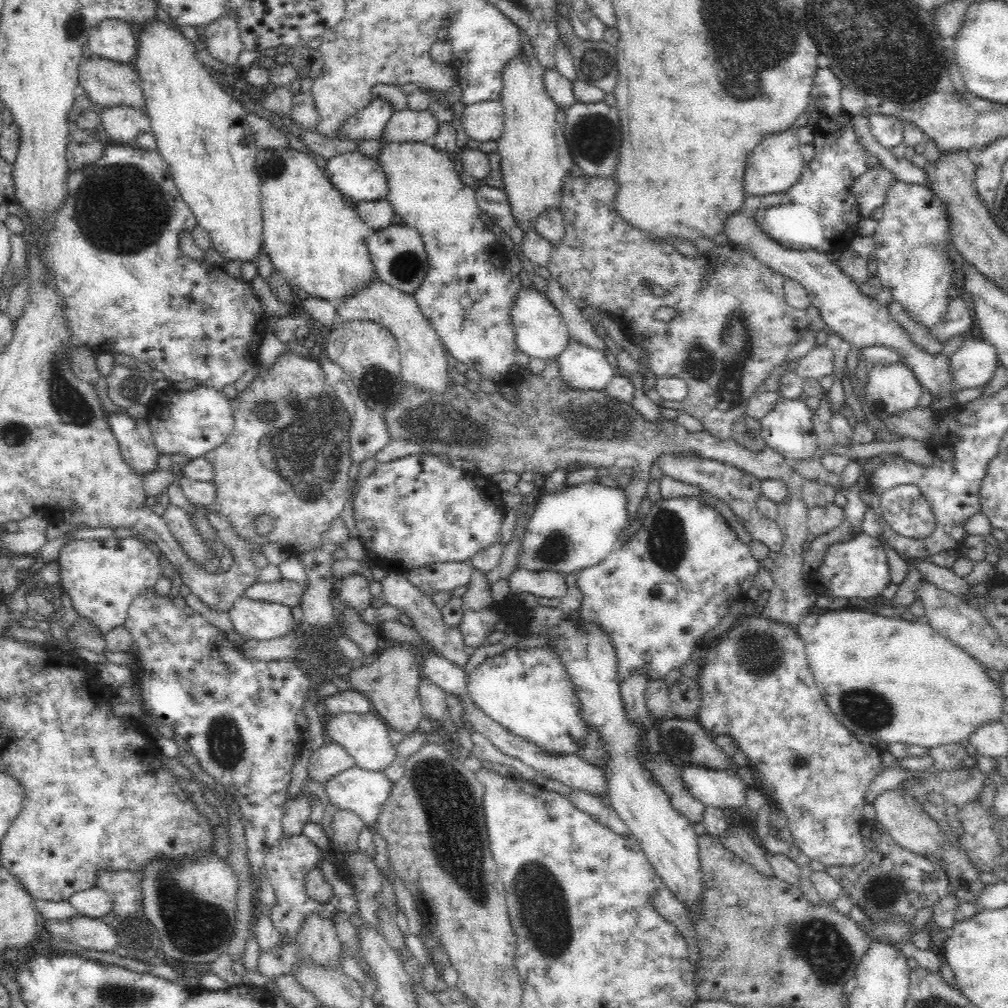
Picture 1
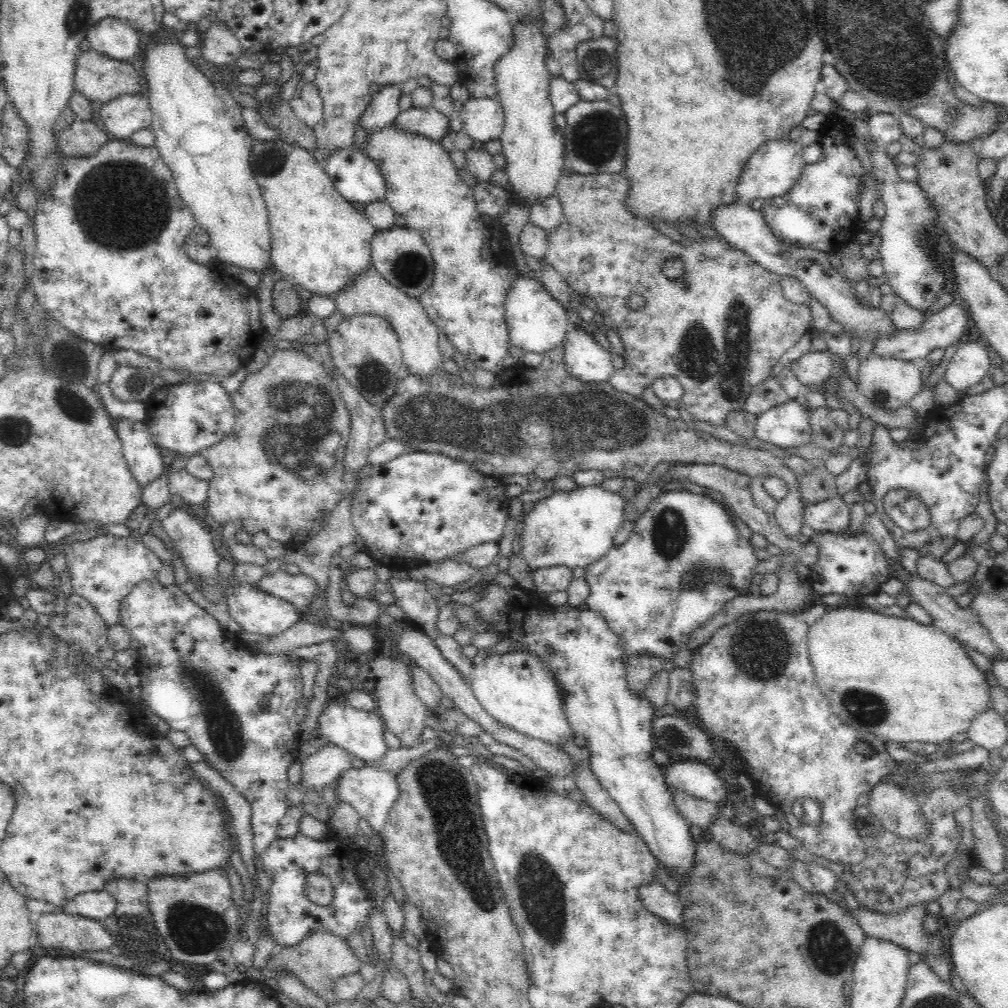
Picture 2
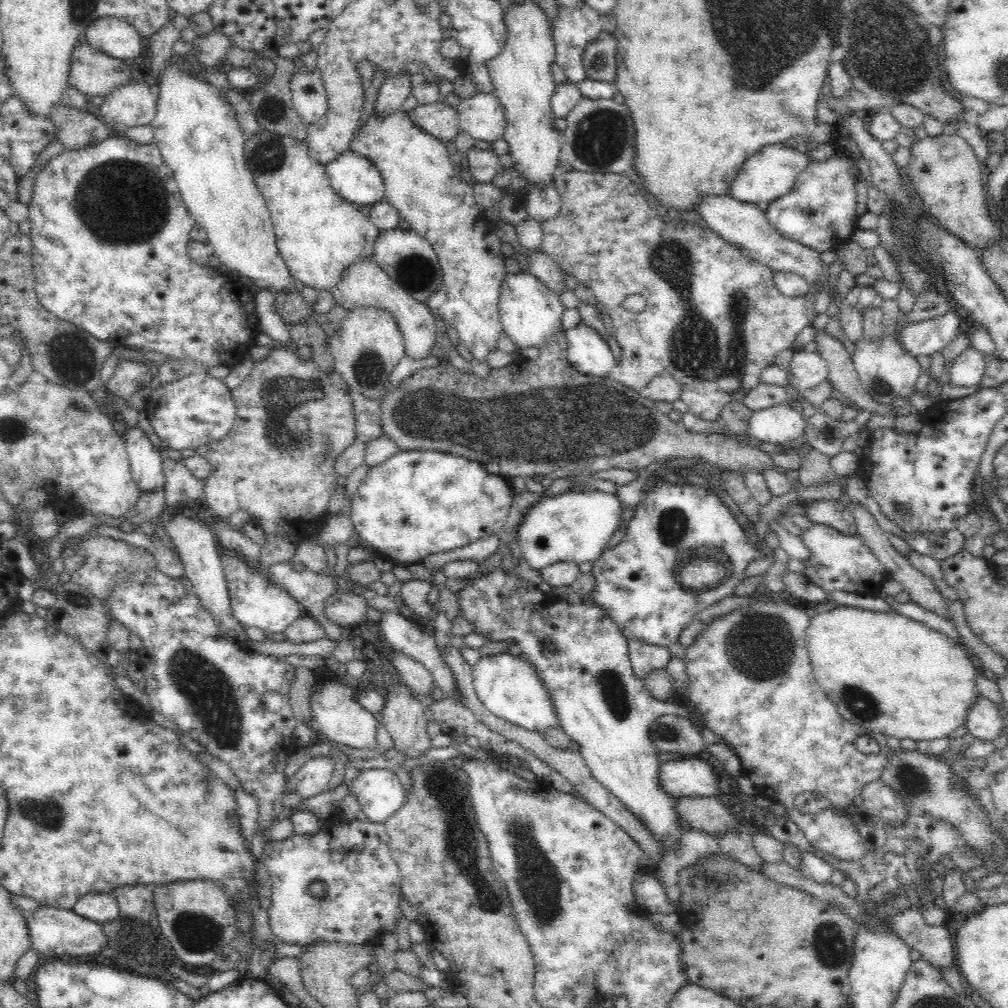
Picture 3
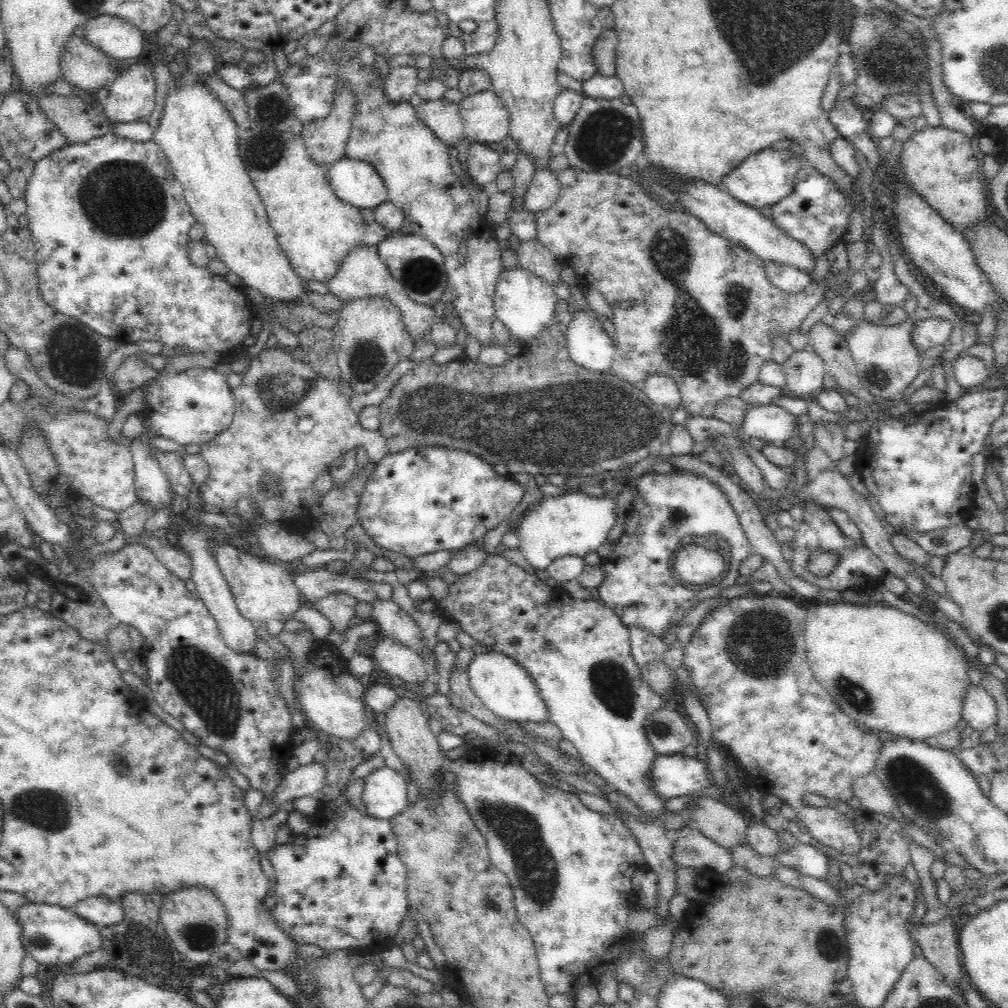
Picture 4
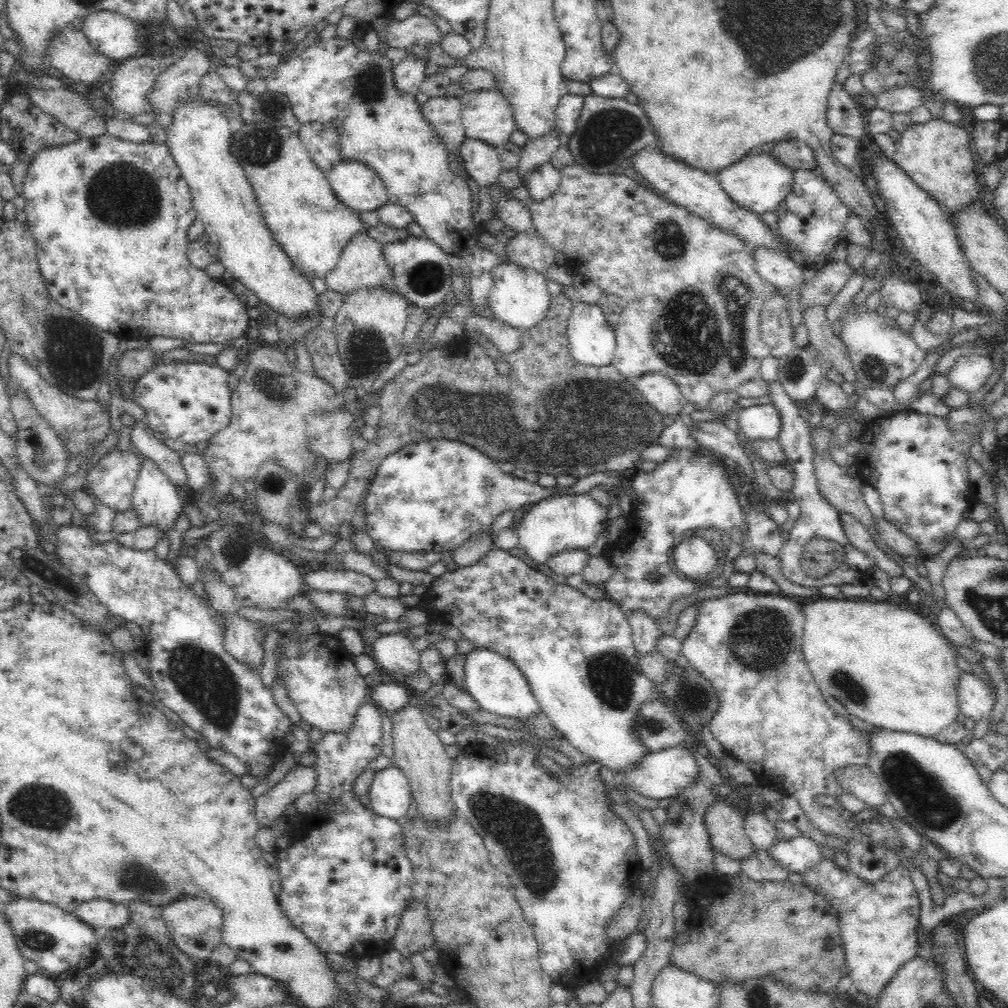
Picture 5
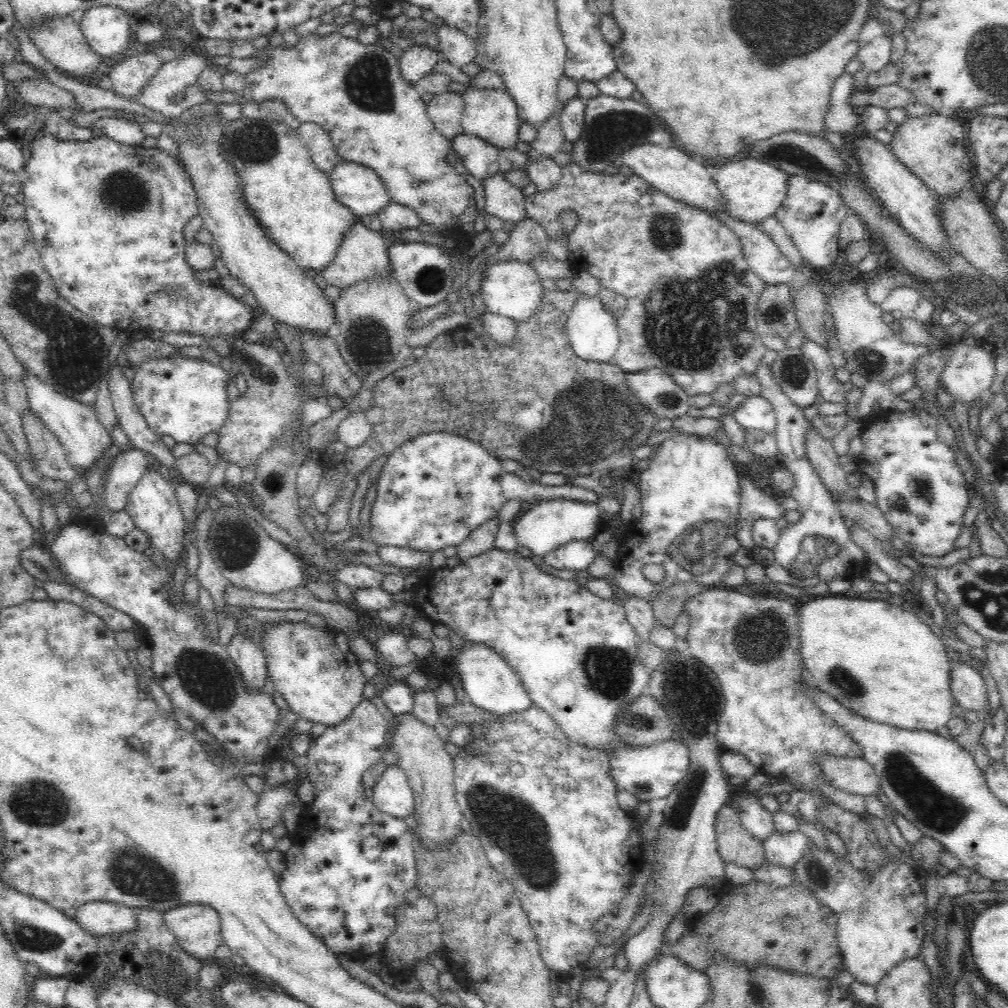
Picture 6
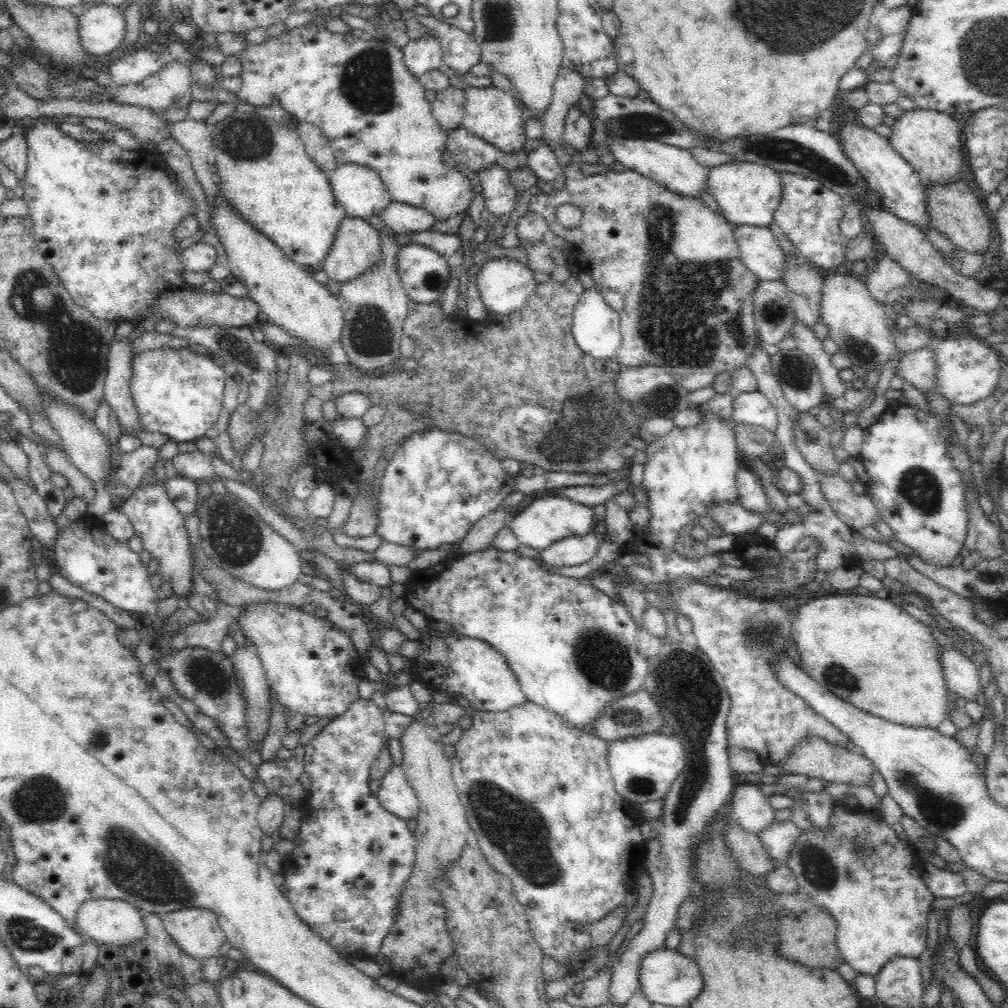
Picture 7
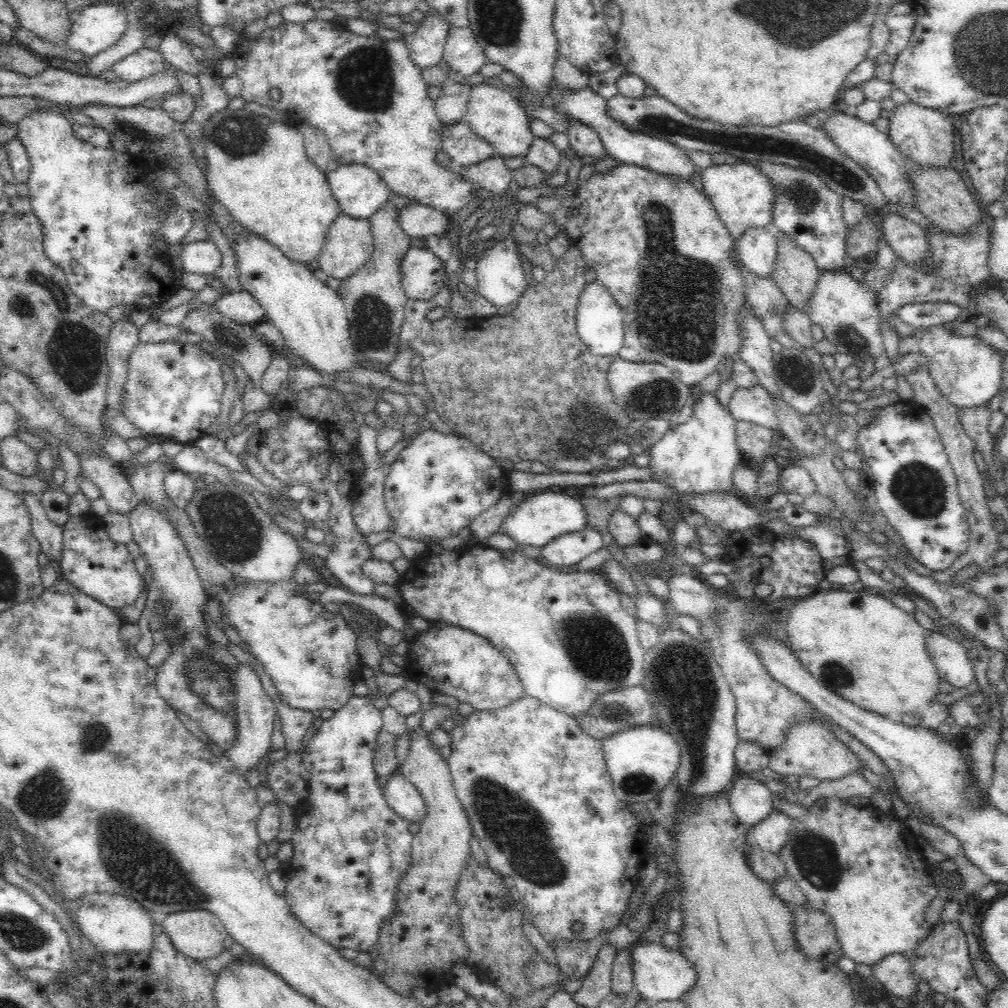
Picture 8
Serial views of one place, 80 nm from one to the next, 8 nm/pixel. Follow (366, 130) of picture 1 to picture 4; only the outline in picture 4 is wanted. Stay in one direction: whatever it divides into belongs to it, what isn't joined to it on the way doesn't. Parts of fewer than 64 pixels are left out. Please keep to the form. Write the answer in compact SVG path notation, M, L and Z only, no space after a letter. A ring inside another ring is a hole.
M398 66L385 78L384 93L390 103L408 101L415 95L418 82L418 68Z

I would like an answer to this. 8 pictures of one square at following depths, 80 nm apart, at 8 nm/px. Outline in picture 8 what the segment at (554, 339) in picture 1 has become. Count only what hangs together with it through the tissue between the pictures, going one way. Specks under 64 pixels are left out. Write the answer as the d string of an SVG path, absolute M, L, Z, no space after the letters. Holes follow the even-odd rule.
M511 234L506 235L502 240L496 242L488 250L480 250L480 258L475 264L477 281L479 284L479 294L496 308L502 308L516 304L524 291L529 287L526 276L521 266L518 245L515 237Z

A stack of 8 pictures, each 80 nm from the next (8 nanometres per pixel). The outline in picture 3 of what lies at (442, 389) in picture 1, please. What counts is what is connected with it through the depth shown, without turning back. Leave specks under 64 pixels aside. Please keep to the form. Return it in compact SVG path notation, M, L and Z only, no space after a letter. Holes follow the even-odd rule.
M364 260L358 264L352 264L343 274L343 279L330 290L336 305L349 310L358 307L374 307L392 313L402 340L404 352L414 360L426 360L433 355L436 342L436 329L434 329L434 315L423 302L416 300L404 287L392 282L392 279L372 260Z

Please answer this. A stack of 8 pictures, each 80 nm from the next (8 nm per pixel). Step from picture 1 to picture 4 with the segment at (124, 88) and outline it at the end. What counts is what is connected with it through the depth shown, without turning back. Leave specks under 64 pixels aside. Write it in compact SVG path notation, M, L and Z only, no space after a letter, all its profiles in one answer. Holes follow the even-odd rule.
M71 37L62 54L63 79L88 93L108 88L110 82L122 74L119 61L89 44L84 37Z

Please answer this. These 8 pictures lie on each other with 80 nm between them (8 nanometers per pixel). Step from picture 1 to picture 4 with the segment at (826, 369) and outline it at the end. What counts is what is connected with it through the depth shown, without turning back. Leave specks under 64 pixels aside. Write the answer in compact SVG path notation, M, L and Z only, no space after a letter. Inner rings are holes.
M805 349L794 351L781 367L787 379L785 394L790 396L806 397L810 392L818 390L826 372L820 355Z

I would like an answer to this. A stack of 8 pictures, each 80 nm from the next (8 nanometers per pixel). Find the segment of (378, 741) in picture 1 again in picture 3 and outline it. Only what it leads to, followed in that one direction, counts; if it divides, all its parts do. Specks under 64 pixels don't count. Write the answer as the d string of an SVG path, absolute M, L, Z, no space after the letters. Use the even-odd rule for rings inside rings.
M333 674L330 679L320 681L319 684L318 691L310 697L310 706L320 732L334 743L364 750L364 752L374 752L379 746L376 733L379 722L373 712L368 712L356 701L355 694L359 690L335 678Z

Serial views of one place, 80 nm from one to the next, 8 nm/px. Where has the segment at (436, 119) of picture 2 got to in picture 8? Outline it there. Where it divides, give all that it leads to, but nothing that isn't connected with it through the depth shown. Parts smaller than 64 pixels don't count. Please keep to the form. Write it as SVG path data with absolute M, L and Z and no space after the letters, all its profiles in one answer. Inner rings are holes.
M454 83L443 86L438 98L434 101L437 118L443 126L450 126L465 116L471 86L465 83Z

